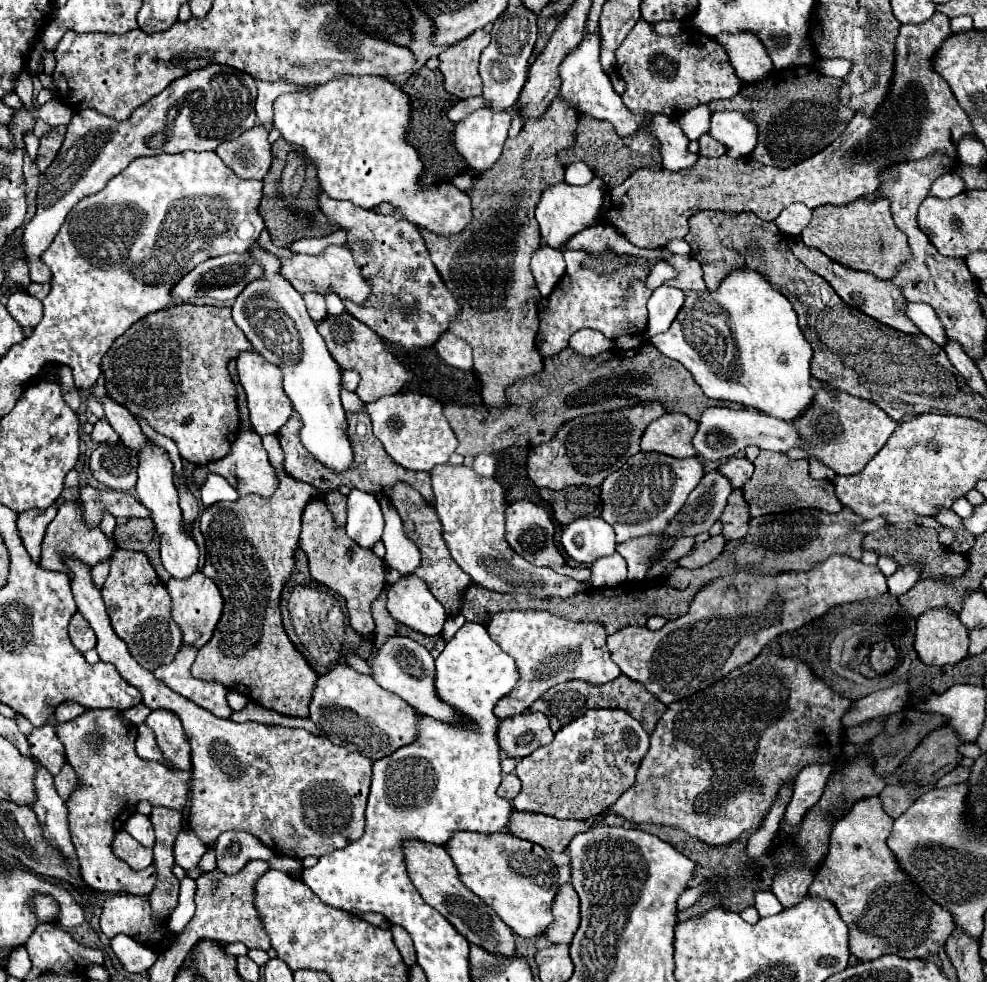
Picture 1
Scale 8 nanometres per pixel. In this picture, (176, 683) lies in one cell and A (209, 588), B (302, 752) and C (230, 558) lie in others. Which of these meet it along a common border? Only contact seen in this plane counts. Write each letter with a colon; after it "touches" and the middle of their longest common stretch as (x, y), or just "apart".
A: touches (191, 644)
B: touches (187, 698)
C: touches (205, 679)

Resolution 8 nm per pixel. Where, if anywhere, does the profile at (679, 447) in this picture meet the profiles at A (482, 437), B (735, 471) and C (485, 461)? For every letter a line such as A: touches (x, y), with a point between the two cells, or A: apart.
A: touches (684, 414)
B: apart
C: apart

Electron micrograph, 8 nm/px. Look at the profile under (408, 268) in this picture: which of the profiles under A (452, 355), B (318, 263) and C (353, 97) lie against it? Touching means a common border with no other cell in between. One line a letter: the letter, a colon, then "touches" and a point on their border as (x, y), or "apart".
A: touches (439, 337)
B: touches (362, 276)
C: touches (345, 200)

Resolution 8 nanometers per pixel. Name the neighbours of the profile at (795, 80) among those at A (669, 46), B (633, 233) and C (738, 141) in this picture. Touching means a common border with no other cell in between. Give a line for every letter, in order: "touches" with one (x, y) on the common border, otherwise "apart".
A: touches (728, 97)
B: touches (804, 159)
C: touches (747, 119)

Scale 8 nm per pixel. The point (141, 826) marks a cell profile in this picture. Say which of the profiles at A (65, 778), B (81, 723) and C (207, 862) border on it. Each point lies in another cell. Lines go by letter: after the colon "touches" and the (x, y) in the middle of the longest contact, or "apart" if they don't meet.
A: apart
B: touches (127, 820)
C: apart

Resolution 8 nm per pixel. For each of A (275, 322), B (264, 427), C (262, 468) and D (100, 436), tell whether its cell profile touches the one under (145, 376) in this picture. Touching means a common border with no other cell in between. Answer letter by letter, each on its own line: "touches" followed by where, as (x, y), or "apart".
A: touches (239, 328)
B: touches (242, 351)
C: touches (224, 455)
D: apart

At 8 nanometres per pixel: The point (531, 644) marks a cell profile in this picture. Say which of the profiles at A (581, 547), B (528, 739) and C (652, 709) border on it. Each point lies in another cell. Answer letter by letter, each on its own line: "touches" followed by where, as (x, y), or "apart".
A: apart
B: touches (512, 715)
C: touches (571, 680)

